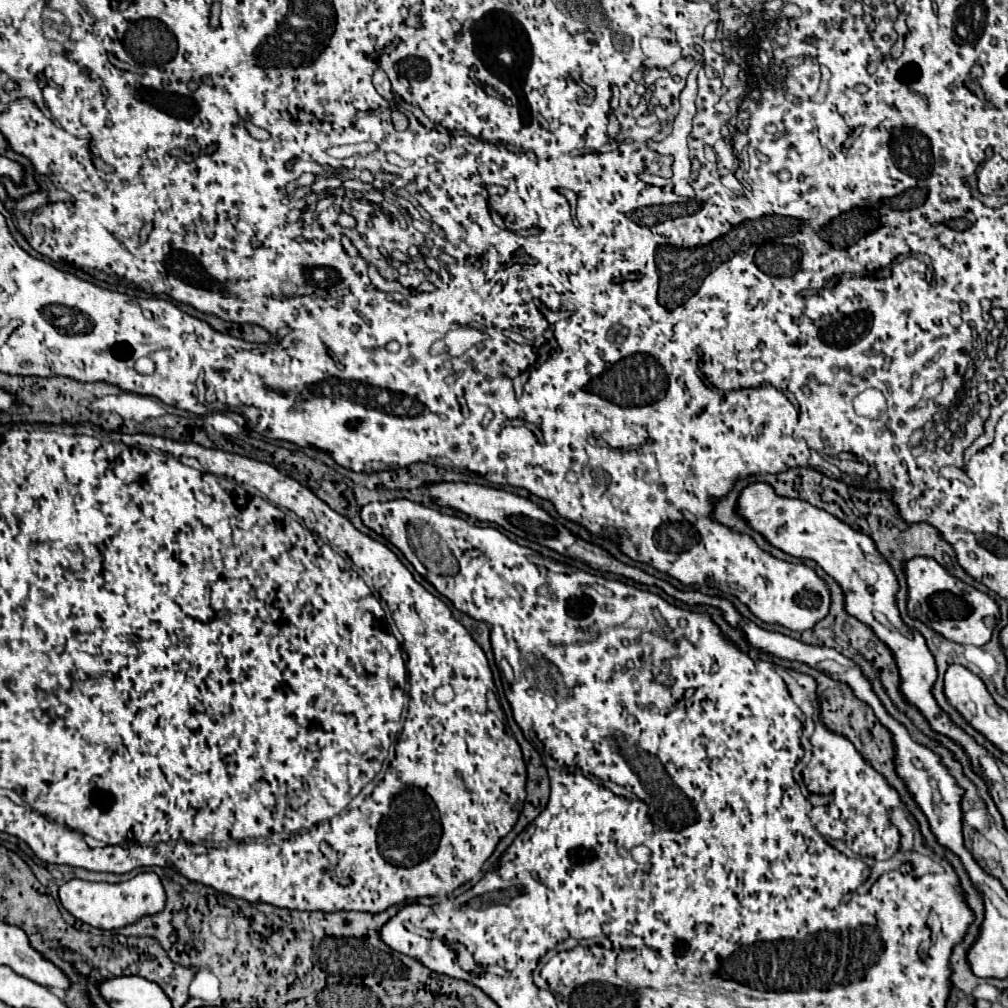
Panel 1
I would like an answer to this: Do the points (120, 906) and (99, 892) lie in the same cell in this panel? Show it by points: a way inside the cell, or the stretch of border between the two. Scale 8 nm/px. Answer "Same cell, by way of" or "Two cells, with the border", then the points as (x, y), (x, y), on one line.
Same cell, by way of (110, 899)

